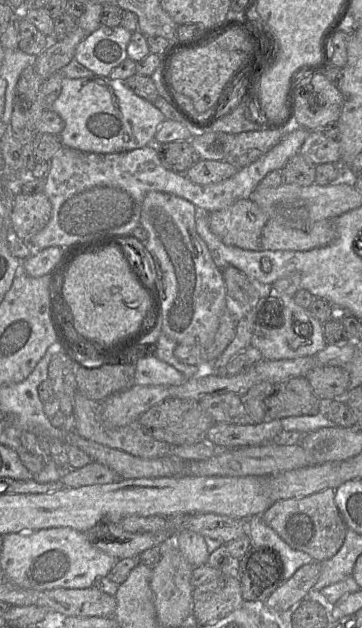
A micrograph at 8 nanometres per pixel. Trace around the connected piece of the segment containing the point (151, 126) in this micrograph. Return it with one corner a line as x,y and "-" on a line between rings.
92,75
83,78
63,78
61,93
58,98
53,102
51,108
55,111
64,121
65,126
62,132
59,134
60,140
64,147
70,147
78,149
84,152
94,153
120,153
131,151
137,148
144,147
148,144
154,143
154,136
158,129
158,126
166,119
163,113
154,106
154,104
146,99
136,95
128,86
126,86
124,80
113,80
108,76

